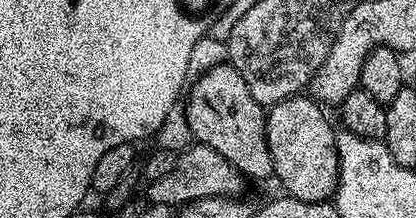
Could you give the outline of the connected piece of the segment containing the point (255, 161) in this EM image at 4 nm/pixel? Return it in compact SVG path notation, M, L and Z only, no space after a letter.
M214 64L200 75L187 91L185 114L193 139L199 145L214 148L230 164L244 173L245 179L273 177L270 148L266 144L266 110L261 99L252 95L252 87L230 64Z

